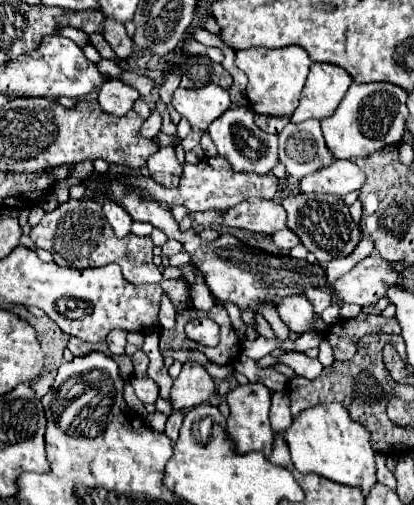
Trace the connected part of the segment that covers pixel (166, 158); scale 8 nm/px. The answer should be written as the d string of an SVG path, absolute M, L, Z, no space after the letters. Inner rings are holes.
M167 146L167 148L159 148L149 160L147 160L147 170L151 174L155 172L167 172L167 174L175 174L181 176L183 174L183 164L177 162L175 158L175 148Z

